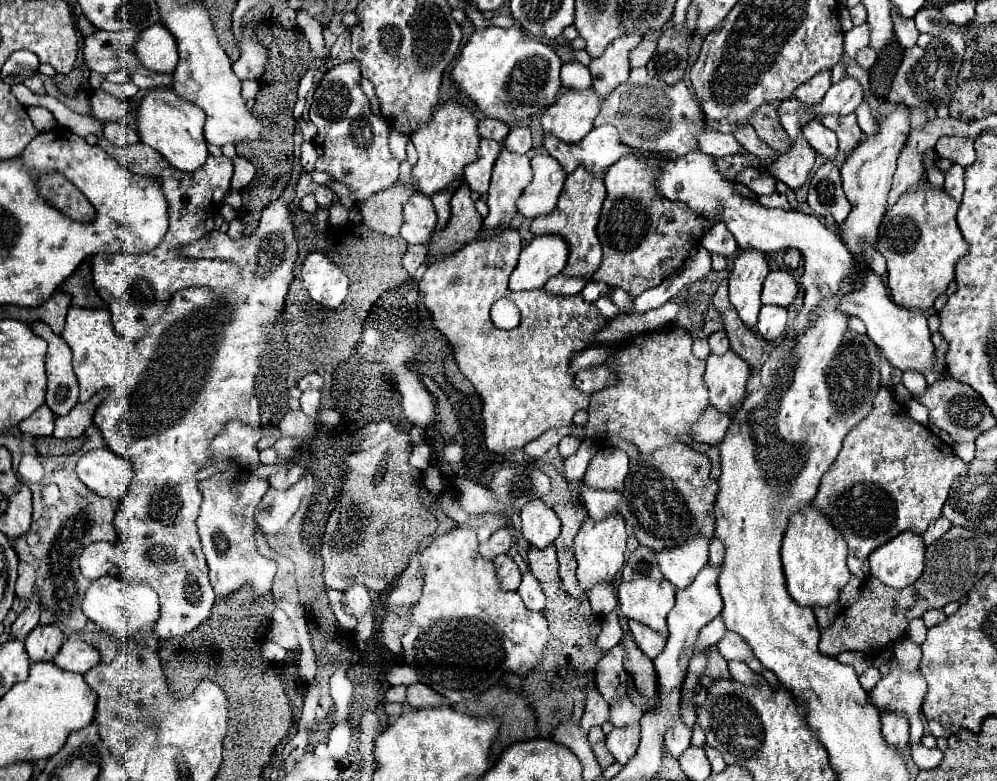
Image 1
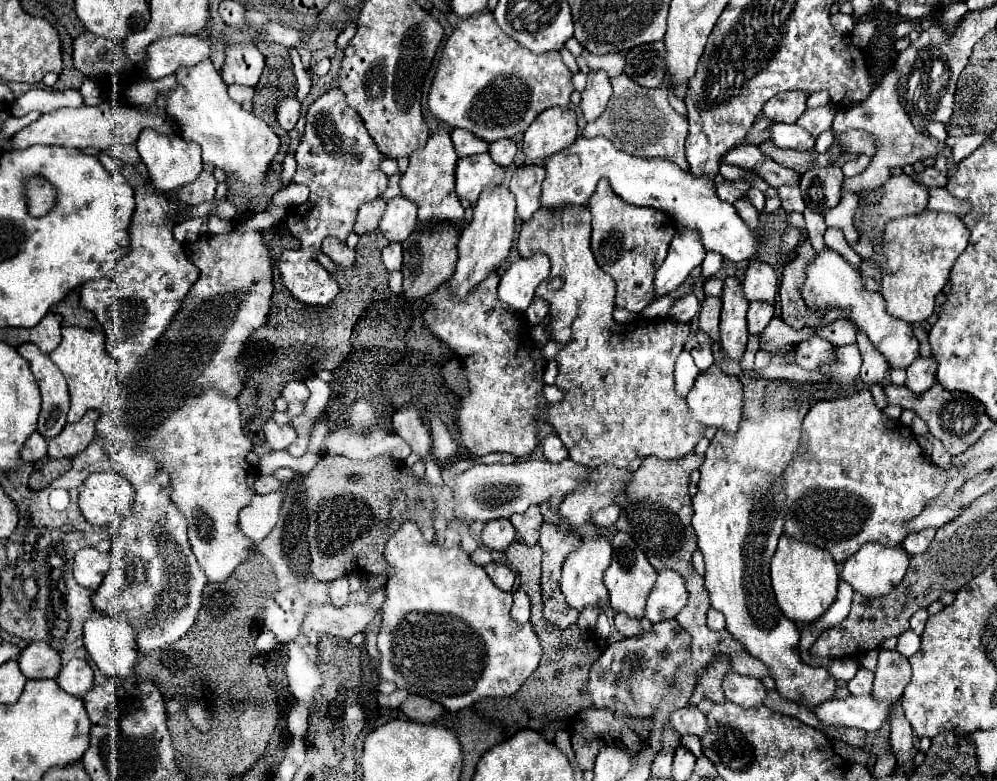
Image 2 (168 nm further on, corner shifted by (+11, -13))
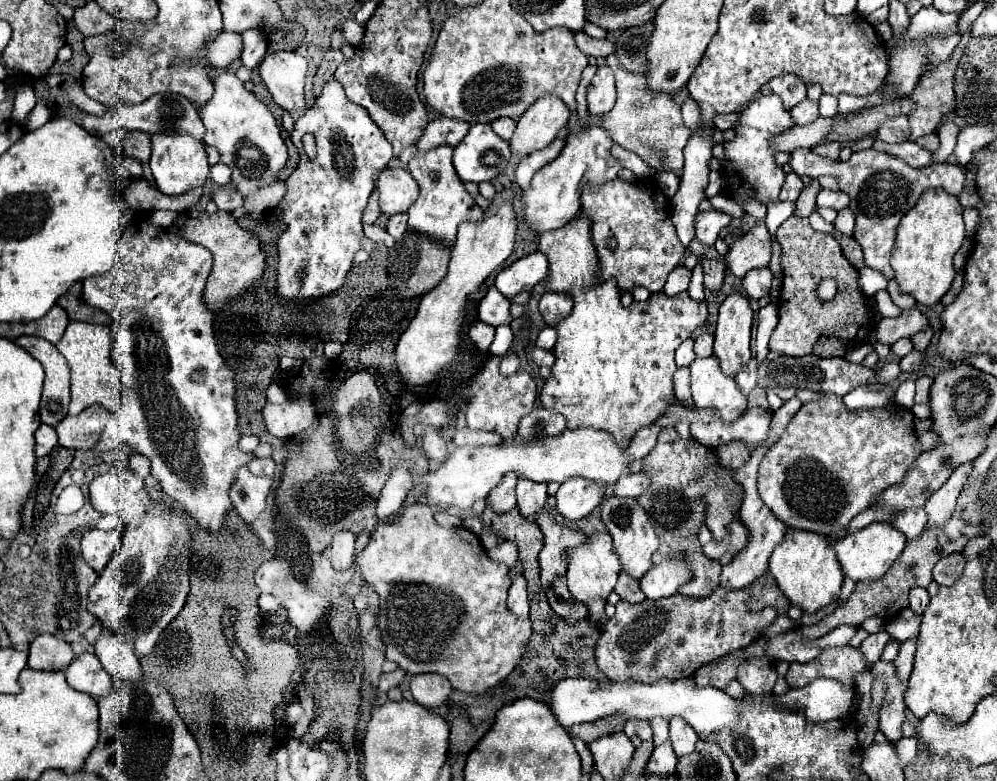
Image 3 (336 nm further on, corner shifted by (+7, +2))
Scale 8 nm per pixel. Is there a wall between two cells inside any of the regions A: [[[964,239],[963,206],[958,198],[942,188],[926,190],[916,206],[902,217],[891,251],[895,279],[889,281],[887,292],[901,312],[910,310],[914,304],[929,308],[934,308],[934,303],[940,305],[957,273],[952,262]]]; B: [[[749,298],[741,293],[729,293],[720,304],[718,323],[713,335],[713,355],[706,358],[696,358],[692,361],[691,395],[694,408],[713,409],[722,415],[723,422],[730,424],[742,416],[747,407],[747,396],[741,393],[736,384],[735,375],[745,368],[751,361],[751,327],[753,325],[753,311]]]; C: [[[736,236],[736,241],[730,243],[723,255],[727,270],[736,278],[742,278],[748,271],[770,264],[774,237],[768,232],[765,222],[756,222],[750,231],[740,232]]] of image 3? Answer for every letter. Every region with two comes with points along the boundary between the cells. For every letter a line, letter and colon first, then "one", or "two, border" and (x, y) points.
A: two, border (895, 279), (900, 289), (908, 292), (917, 303)
B: two, border (714, 354), (721, 370), (726, 375), (734, 376)
C: one

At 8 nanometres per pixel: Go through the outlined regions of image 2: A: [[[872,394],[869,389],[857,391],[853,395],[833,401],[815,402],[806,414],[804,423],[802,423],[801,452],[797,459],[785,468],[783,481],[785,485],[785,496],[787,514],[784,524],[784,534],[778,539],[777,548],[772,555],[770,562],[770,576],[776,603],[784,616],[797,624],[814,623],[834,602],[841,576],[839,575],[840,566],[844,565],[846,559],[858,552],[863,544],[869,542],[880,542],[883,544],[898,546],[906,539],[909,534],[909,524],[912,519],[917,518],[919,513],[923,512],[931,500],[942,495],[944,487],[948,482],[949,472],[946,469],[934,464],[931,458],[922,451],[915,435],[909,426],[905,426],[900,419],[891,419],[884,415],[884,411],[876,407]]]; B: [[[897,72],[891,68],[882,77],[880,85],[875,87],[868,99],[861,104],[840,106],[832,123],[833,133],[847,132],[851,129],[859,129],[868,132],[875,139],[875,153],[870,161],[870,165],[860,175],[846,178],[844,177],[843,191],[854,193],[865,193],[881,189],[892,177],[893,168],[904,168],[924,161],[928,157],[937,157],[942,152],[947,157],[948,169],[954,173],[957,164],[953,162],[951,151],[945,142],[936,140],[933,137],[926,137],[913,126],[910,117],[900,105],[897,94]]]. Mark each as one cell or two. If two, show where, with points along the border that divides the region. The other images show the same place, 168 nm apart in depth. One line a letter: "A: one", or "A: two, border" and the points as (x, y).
A: two, border (784, 534), (801, 541), (813, 543), (825, 549), (839, 566)
B: one

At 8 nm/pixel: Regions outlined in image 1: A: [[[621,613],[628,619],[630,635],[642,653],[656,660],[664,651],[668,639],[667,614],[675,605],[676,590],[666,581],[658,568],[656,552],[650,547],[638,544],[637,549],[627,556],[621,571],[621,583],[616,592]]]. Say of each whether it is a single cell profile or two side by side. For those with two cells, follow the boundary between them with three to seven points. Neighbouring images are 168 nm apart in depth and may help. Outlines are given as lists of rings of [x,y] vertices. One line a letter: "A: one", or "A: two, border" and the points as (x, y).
A: two, border (628, 619), (634, 618), (659, 633), (667, 634)

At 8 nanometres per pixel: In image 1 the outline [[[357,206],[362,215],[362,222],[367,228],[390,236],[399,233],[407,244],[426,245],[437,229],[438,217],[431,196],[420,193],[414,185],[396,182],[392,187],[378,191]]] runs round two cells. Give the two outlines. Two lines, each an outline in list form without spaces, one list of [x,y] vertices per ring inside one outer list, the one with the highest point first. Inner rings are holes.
[[[396,182],[392,187],[378,191],[370,196],[370,199],[358,204],[362,222],[372,231],[378,231],[384,235],[396,236],[400,232],[402,224],[402,212],[406,203],[416,192],[416,186]]]
[[[416,190],[415,194],[404,203],[402,224],[400,224],[400,237],[407,244],[426,245],[432,236],[438,217],[430,195]]]

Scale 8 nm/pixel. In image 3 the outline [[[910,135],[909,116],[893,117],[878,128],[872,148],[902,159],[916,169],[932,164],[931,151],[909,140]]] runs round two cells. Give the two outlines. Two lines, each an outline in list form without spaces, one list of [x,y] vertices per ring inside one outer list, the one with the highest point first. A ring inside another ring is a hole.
[[[901,115],[888,119],[877,130],[877,139],[885,143],[902,143],[909,141],[911,128],[909,116]]]
[[[874,138],[872,148],[902,159],[902,161],[905,161],[916,169],[933,163],[931,151],[923,149],[912,140],[902,143],[885,143],[881,139]]]

